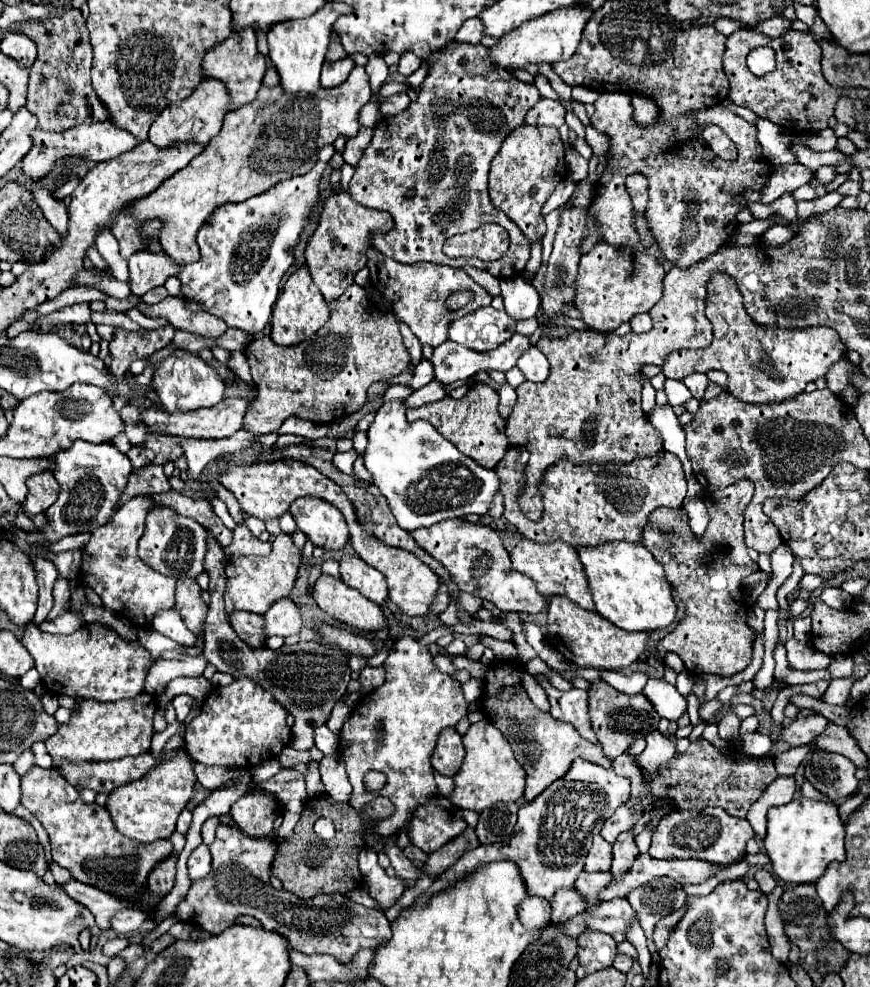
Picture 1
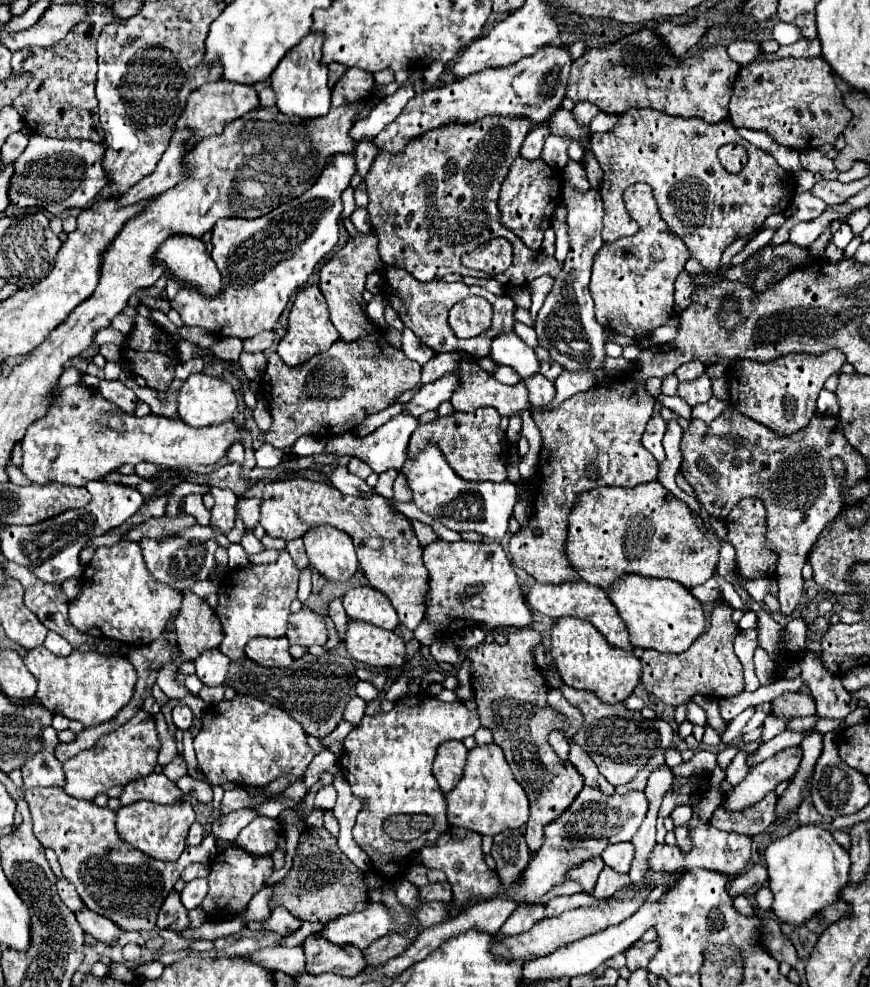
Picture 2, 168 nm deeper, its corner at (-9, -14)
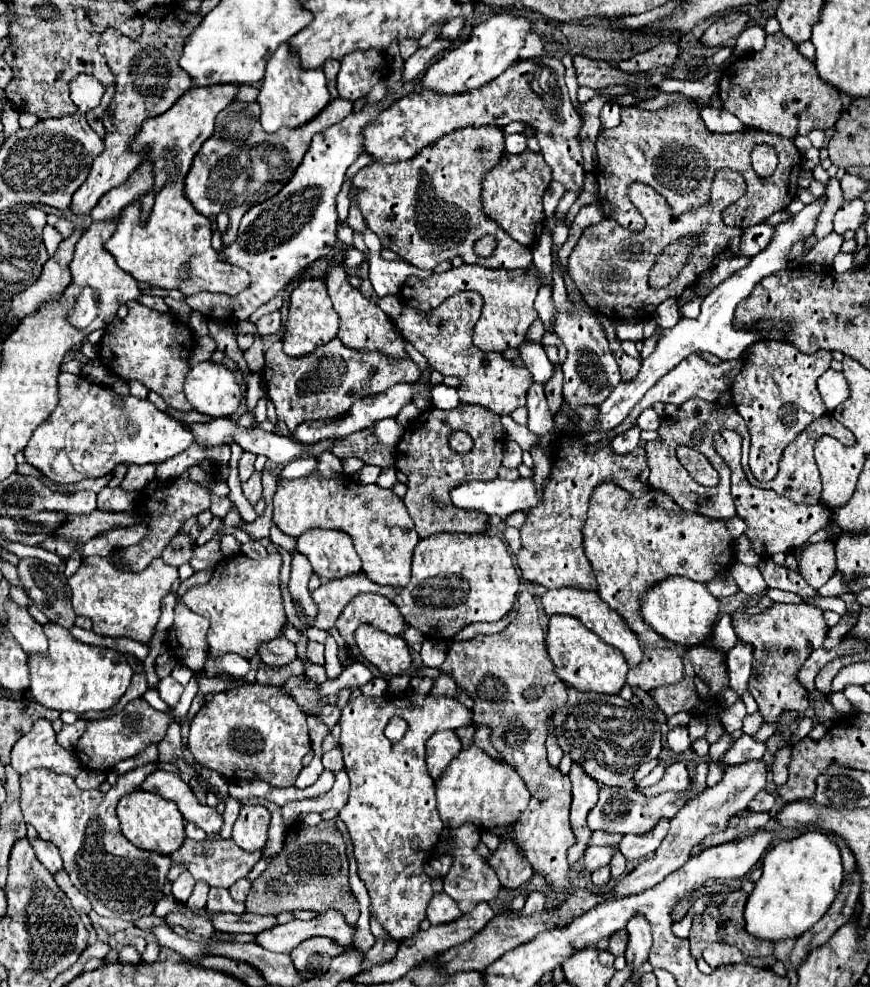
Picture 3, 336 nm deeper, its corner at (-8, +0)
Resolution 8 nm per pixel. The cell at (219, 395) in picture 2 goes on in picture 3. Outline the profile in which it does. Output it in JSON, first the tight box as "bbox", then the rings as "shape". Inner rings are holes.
{"bbox":[185,361,243,417],"shape":[[[203,361],[191,367],[185,379],[185,397],[195,411],[209,417],[231,417],[243,399],[233,373],[219,363]]]}

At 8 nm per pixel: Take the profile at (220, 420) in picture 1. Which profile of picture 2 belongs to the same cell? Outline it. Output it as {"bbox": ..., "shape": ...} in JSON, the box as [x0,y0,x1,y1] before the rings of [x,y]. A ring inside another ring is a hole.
{"bbox":[20,387,240,485],"shape":[[[68,387],[68,389],[66,389],[66,395],[62,395],[62,399],[56,399],[56,401],[50,405],[48,413],[26,429],[26,435],[24,435],[24,439],[22,439],[22,467],[20,467],[20,471],[22,471],[30,481],[34,481],[34,483],[58,481],[58,483],[66,483],[66,485],[86,485],[90,479],[102,479],[104,475],[108,475],[110,471],[116,471],[116,469],[118,469],[120,465],[124,465],[124,463],[136,465],[136,463],[140,463],[140,461],[150,461],[150,463],[154,463],[154,465],[160,465],[160,467],[166,467],[166,469],[176,469],[176,471],[178,471],[178,469],[180,469],[180,471],[200,471],[200,467],[210,469],[210,467],[214,467],[214,463],[218,463],[220,459],[224,459],[226,453],[228,453],[228,449],[230,449],[230,445],[236,443],[236,435],[238,435],[238,433],[240,433],[240,427],[238,427],[236,421],[228,421],[228,423],[220,423],[220,425],[212,425],[212,427],[194,429],[194,427],[190,427],[190,425],[186,425],[186,423],[182,423],[180,419],[174,419],[174,417],[170,417],[170,419],[168,419],[168,417],[160,417],[160,415],[130,417],[130,415],[126,415],[120,407],[116,407],[114,403],[110,403],[108,399],[104,399],[98,389],[86,389],[86,391],[82,391],[80,387]]]}

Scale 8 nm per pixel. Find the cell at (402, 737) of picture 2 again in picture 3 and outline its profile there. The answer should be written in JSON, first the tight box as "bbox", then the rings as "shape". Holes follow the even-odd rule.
{"bbox":[339,691,471,941],"shape":[[[413,691],[381,697],[357,695],[351,697],[341,709],[339,747],[343,751],[345,773],[351,779],[351,793],[347,805],[339,811],[339,819],[345,823],[353,839],[357,873],[367,887],[371,913],[381,923],[381,927],[397,941],[413,937],[419,931],[419,923],[425,919],[425,909],[435,895],[431,879],[425,875],[425,863],[435,855],[435,845],[445,829],[435,805],[435,781],[425,767],[425,743],[435,731],[459,729],[463,725],[471,725],[471,711],[463,707],[457,699],[421,695]],[[393,715],[405,719],[409,725],[407,733],[397,743],[391,743],[383,733],[387,721]]]}

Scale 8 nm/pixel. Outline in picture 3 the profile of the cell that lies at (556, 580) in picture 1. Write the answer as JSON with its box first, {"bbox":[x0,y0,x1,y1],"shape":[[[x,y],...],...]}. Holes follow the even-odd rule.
{"bbox":[541,587,643,669],"shape":[[[563,587],[557,591],[553,589],[541,597],[541,605],[543,605],[543,611],[547,615],[571,615],[571,617],[579,619],[601,641],[605,641],[607,645],[613,645],[617,651],[621,651],[621,655],[625,657],[625,661],[631,669],[635,669],[641,663],[643,653],[641,653],[641,645],[639,645],[635,633],[631,633],[627,629],[627,625],[621,621],[621,617],[617,613],[613,613],[613,609],[609,609],[609,605],[605,605],[595,591],[577,591],[573,587]]]}

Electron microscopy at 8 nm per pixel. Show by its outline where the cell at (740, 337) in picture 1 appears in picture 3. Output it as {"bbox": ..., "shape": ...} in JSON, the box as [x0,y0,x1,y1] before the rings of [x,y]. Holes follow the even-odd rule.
{"bbox":[733,341,831,481],"shape":[[[759,341],[751,345],[751,353],[747,357],[747,363],[743,371],[737,375],[733,393],[735,409],[741,417],[745,417],[745,423],[751,433],[751,451],[749,451],[749,467],[757,481],[771,481],[777,475],[777,463],[783,453],[783,449],[817,417],[825,415],[827,409],[823,405],[823,399],[817,391],[817,379],[829,369],[831,353],[829,351],[817,351],[813,355],[801,353],[797,347],[785,341]]]}

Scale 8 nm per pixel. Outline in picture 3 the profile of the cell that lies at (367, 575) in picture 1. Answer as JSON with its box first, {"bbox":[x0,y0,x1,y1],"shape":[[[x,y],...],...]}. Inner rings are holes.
{"bbox":[335,593,405,651],"shape":[[[363,593],[357,595],[343,611],[343,615],[337,619],[335,627],[345,639],[345,645],[353,651],[357,647],[355,643],[355,629],[359,625],[373,625],[379,631],[385,631],[389,635],[401,635],[405,629],[405,621],[399,613],[399,609],[389,601],[383,599],[377,593]]]}

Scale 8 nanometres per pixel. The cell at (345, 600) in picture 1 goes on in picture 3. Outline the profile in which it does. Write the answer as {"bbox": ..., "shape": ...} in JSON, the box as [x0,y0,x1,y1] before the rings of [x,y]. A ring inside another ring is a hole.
{"bbox":[355,625,411,677],"shape":[[[363,625],[355,633],[359,653],[389,677],[401,675],[411,667],[411,653],[403,637],[389,637],[371,625]]]}

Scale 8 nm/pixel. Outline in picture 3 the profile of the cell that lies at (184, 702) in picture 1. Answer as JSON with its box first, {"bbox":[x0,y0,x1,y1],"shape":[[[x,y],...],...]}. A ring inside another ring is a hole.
{"bbox":[157,675,183,707],"shape":[[[169,675],[169,677],[159,679],[157,693],[159,693],[159,697],[161,697],[169,707],[173,707],[173,705],[179,701],[179,697],[181,697],[183,687],[181,687],[181,685],[179,685],[179,683]]]}

